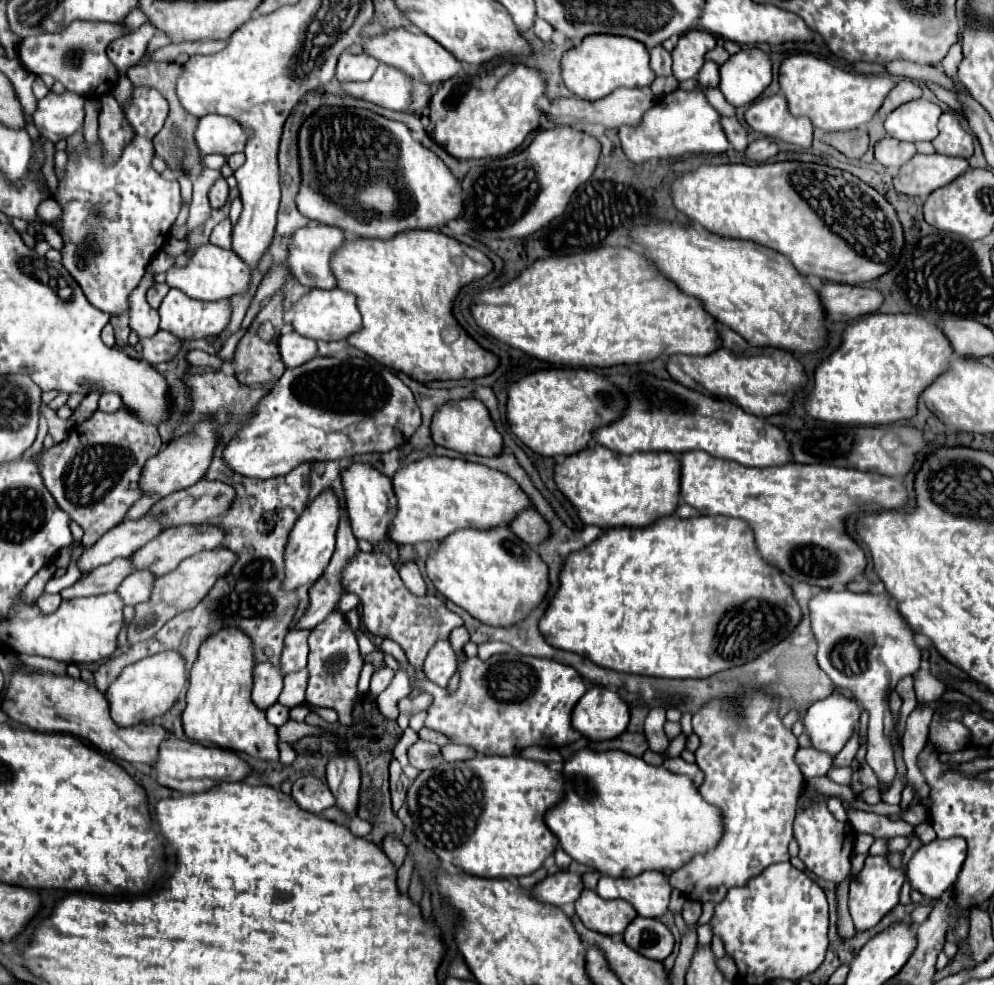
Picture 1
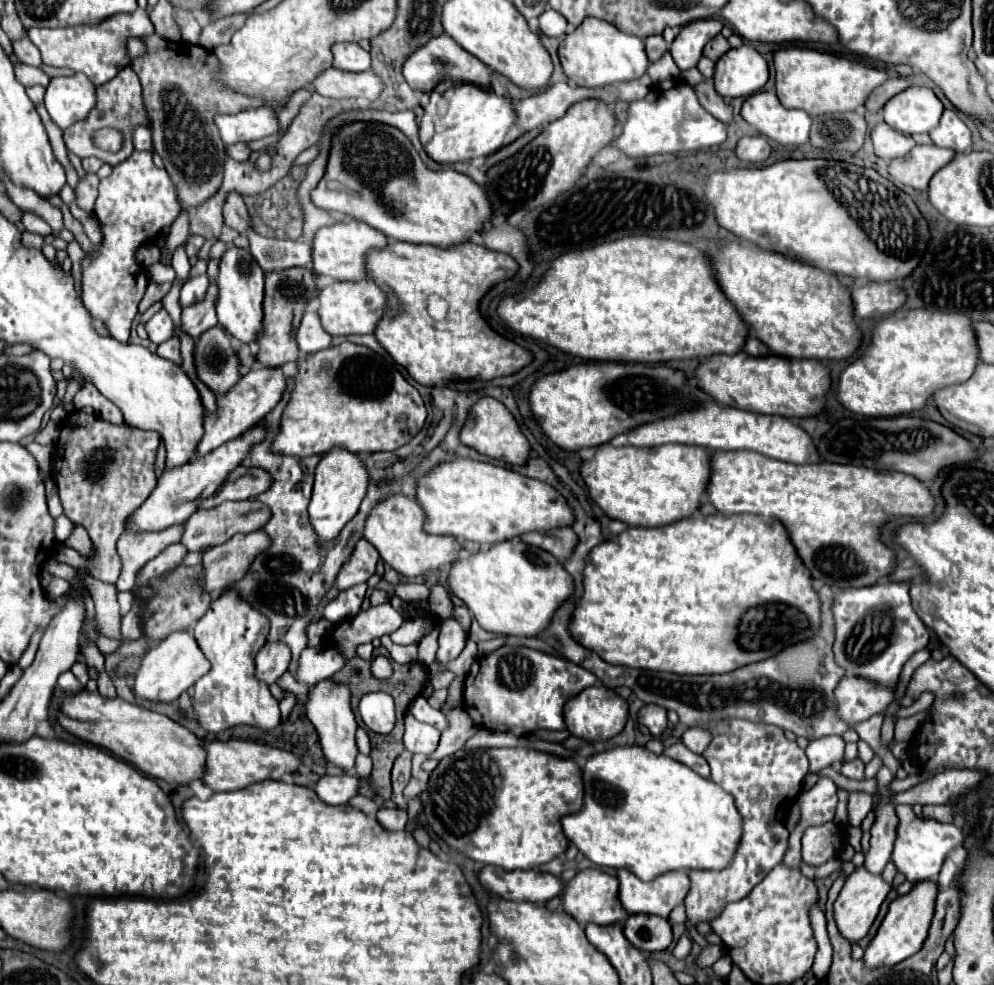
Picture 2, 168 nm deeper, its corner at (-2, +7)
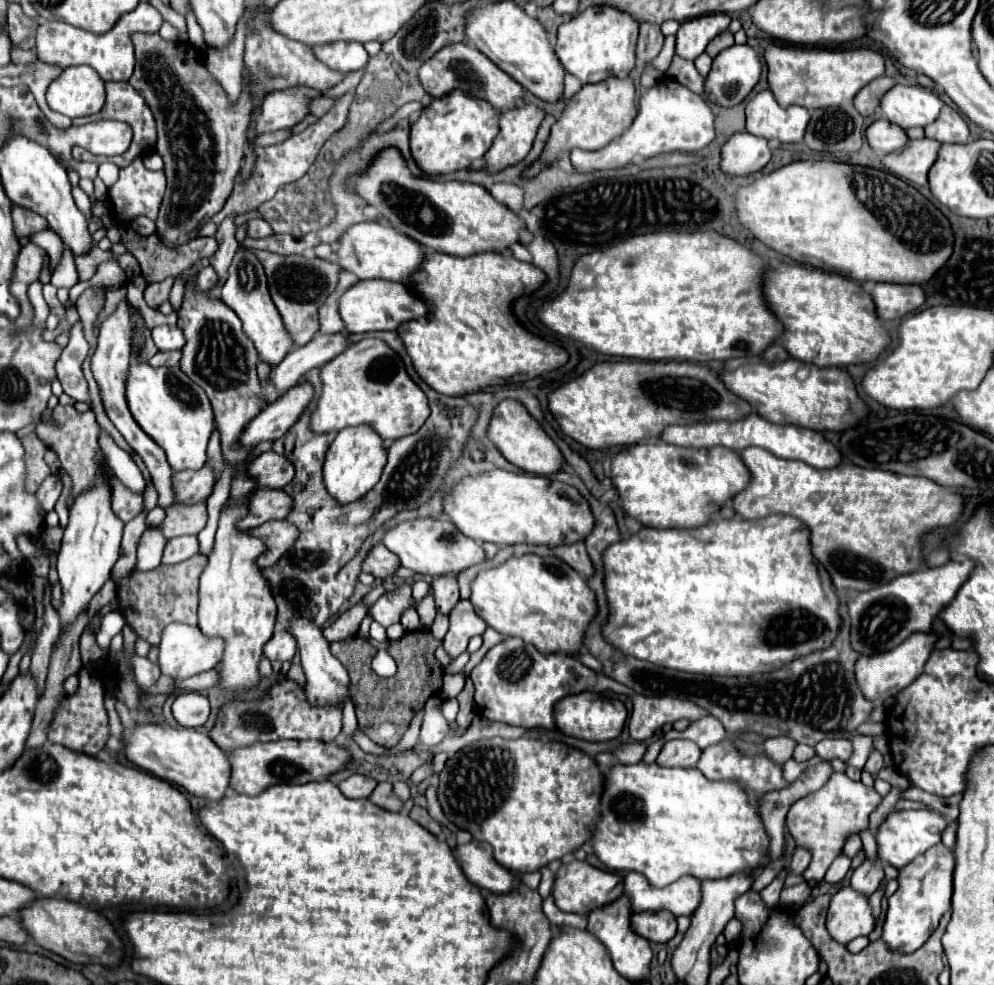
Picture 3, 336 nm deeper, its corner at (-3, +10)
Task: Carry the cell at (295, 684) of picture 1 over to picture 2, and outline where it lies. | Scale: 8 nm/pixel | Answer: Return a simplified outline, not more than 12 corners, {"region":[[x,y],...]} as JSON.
{"region":[[331,645],[307,647],[295,681],[313,687],[343,667]]}

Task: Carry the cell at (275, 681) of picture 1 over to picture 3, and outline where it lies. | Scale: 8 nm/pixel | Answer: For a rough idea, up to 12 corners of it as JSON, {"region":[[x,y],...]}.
{"region":[[276,630],[266,642],[264,654],[270,662],[292,660],[296,638]]}

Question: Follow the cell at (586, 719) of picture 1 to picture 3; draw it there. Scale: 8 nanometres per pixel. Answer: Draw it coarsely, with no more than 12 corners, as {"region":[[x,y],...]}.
{"region":[[596,692],[556,704],[558,730],[588,742],[620,736],[628,712]]}

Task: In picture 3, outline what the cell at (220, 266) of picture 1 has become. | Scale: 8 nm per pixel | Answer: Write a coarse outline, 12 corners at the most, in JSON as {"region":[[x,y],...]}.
{"region":[[236,252],[222,300],[242,320],[262,362],[294,348],[272,304],[264,268]]}

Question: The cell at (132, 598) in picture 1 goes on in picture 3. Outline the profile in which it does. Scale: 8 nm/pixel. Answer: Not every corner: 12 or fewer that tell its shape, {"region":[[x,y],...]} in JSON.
{"region":[[196,536],[168,540],[162,564],[178,564],[198,552]]}

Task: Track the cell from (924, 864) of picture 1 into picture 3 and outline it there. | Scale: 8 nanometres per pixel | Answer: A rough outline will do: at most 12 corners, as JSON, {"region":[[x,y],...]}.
{"region":[[932,810],[890,812],[878,826],[878,856],[902,868],[940,842]]}

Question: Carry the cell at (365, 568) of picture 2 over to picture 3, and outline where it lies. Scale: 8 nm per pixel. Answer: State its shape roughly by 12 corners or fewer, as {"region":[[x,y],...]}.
{"region":[[384,544],[372,548],[362,564],[376,578],[394,576],[400,560]]}

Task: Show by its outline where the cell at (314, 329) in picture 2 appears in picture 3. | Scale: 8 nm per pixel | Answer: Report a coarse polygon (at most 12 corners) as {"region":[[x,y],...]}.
{"region":[[338,288],[320,308],[320,332],[336,334],[344,330],[338,312]]}

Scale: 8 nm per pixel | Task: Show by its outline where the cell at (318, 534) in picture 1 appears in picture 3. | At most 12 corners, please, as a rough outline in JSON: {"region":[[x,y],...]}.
{"region":[[344,428],[324,482],[340,504],[380,480],[386,446],[372,428]]}

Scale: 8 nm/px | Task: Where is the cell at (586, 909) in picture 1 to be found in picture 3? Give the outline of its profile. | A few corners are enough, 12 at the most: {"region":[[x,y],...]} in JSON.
{"region":[[572,860],[556,872],[552,898],[590,912],[624,892],[624,878]]}

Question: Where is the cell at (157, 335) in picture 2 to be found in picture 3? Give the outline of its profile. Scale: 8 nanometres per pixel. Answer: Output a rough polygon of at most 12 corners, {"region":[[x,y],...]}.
{"region":[[158,326],[152,340],[158,350],[182,350],[184,334],[178,326]]}

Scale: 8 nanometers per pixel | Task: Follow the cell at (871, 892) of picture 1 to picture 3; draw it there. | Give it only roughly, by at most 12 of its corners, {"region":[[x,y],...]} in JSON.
{"region":[[850,886],[830,902],[826,928],[844,946],[874,930],[868,896]]}

